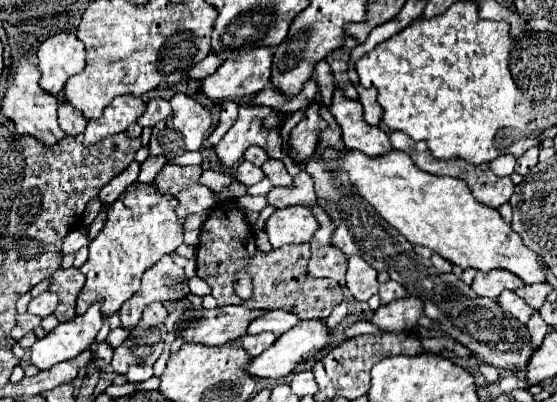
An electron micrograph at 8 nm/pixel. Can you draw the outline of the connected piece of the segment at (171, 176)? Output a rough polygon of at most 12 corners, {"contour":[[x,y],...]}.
{"contour":[[167,163],[155,177],[159,193],[179,201],[181,219],[207,213],[213,191],[199,185],[203,169]]}

